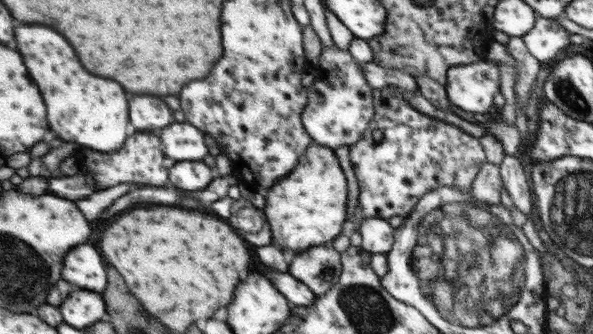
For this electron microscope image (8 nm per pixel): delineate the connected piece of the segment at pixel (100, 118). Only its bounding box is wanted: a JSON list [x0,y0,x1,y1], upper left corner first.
[18,25,128,151]

